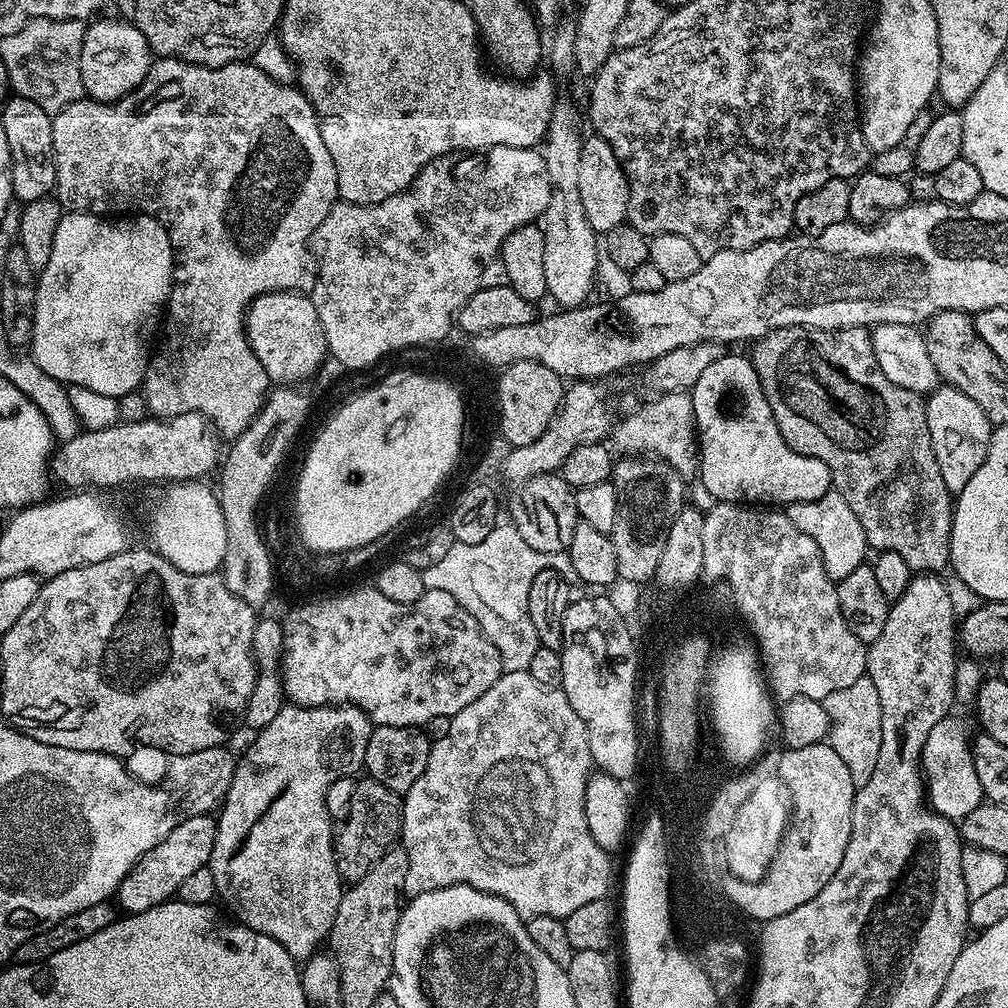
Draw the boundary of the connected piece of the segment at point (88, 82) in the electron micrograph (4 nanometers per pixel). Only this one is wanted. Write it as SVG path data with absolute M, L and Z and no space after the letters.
M93 19L84 30L80 59L82 86L91 99L113 104L126 94L136 91L154 63L154 53L146 38L142 38L142 34L138 34L136 27L127 20L100 19Z

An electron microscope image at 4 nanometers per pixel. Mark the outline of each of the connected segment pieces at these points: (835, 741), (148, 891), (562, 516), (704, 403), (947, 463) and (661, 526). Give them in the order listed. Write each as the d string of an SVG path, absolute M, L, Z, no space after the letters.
M865 675L851 686L834 690L822 703L830 718L827 743L832 745L838 758L842 758L846 770L850 770L854 786L857 789L866 786L874 774L874 766L878 766L878 750L882 750L882 706L878 706L874 682Z
M211 815L186 818L154 850L146 850L146 854L122 878L122 882L116 888L114 897L119 911L124 914L133 912L145 912L159 904L165 904L177 895L179 887L186 878L189 878L196 870L208 866L208 859L212 857L214 850L214 838L216 837L216 822Z
M547 472L525 480L515 489L512 501L506 508L512 511L511 523L522 534L526 546L549 554L567 553L570 538L574 538L574 526L578 522L576 515L576 494L574 489L564 481L563 476Z
M725 354L718 358L718 362L713 362L702 373L702 378L698 378L690 395L700 449L698 480L706 486L706 490L710 490L710 494L714 494L716 501L745 506L787 506L798 502L814 502L833 491L832 475L826 462L818 462L818 458L798 454L786 446L772 417L770 402L766 402L762 382L758 382L758 374L747 355Z
M947 386L937 387L926 400L926 422L930 426L930 442L934 446L934 454L938 458L938 470L942 470L942 478L950 490L959 490L966 486L970 478L974 478L977 464L984 461L984 453L990 446L993 425L987 423L982 410L974 402L966 398L966 394L955 391Z
M620 458L612 465L612 479L610 483L614 486L614 490L618 494L618 518L614 518L614 526L610 533L614 542L614 558L618 558L618 577L641 586L647 585L647 580L651 581L658 570L658 558L662 555L664 547L666 547L666 534L670 534L670 522L674 522L676 515L686 507L685 477L679 476L665 460L657 460L655 458Z

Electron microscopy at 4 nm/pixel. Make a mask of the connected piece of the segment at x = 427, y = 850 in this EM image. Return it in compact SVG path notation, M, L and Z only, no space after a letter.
M527 671L504 672L498 678L498 682L494 682L494 686L490 686L490 690L486 690L486 694L482 694L482 698L470 702L470 706L466 706L466 710L462 710L458 715L452 717L450 730L446 734L446 738L438 738L432 745L430 762L426 762L426 770L422 770L422 774L412 783L410 790L403 793L402 807L404 809L404 816L400 820L399 839L402 841L402 846L406 850L406 858L408 859L404 896L411 898L418 894L426 894L430 890L442 890L446 886L469 884L470 886L474 886L476 890L482 890L486 894L494 894L498 898L510 902L510 906L514 906L514 910L518 910L518 914L524 917L525 921L535 916L558 916L563 918L574 914L574 910L579 910L580 907L586 906L586 902L605 899L609 895L608 887L612 884L612 864L608 861L611 859L609 853L604 852L602 846L598 846L598 842L594 842L594 838L590 838L590 826L586 826L586 806L584 805L586 802L586 782L593 771L594 765L592 763L592 755L590 754L590 742L586 738L586 726L582 722L582 718L578 718L578 714L574 714L574 706L570 706L570 702L566 698L563 688L540 684L534 678L530 678L530 674Z

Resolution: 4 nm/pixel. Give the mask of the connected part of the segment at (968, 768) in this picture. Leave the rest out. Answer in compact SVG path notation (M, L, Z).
M946 718L930 730L930 738L926 738L926 746L920 755L920 766L924 777L924 786L926 789L926 800L933 812L940 816L945 816L947 820L959 822L970 814L985 799L982 790L982 783L978 780L977 771L974 768L974 758L972 757L972 745L970 743L970 733L953 718Z

